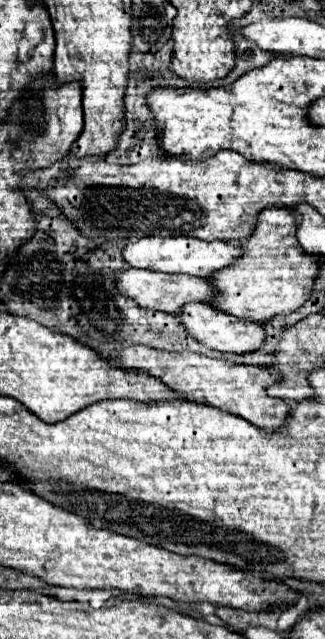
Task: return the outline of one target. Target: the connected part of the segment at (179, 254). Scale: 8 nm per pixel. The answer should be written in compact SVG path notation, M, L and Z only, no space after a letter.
M142 237L130 241L124 251L124 261L130 267L164 271L164 273L188 273L196 277L208 277L210 273L230 265L240 255L240 247L226 241L200 241L194 237Z

